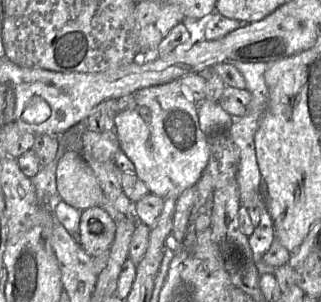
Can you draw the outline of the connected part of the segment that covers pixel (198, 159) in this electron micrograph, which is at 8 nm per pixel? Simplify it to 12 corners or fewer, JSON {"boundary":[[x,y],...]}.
{"boundary":[[178,79],[136,91],[114,117],[150,193],[179,197],[208,138]]}

